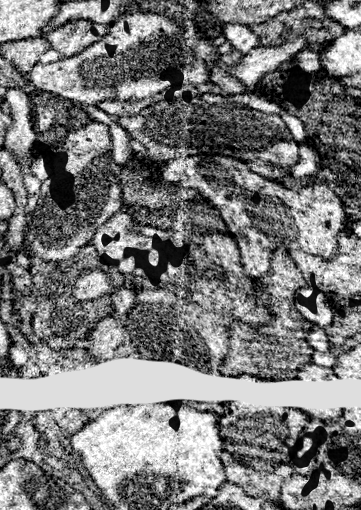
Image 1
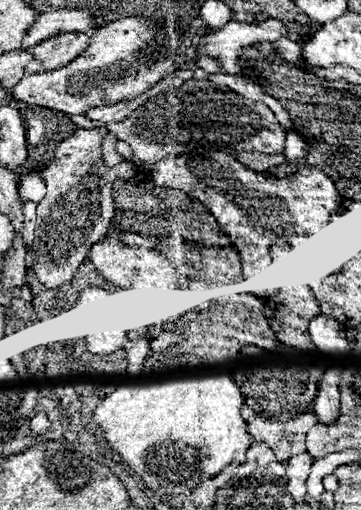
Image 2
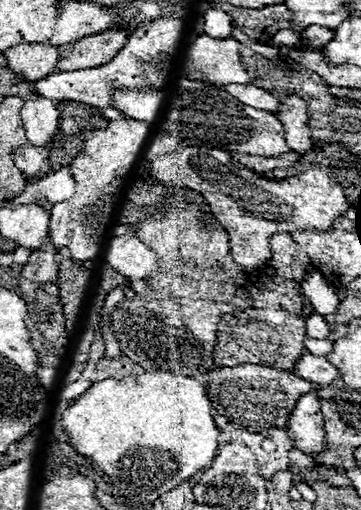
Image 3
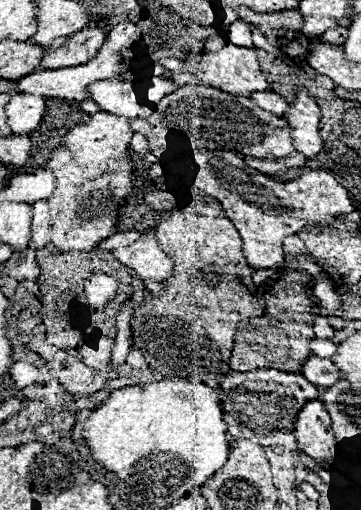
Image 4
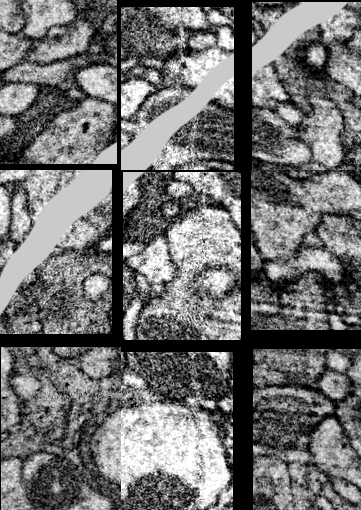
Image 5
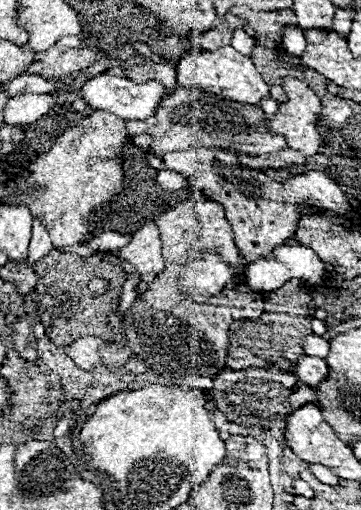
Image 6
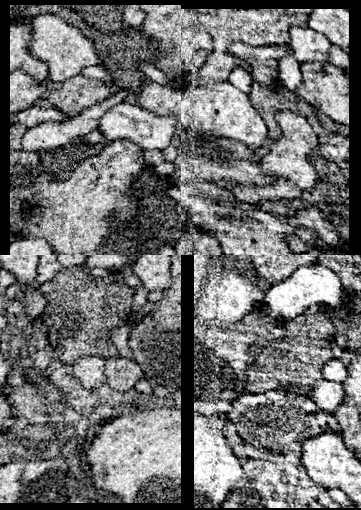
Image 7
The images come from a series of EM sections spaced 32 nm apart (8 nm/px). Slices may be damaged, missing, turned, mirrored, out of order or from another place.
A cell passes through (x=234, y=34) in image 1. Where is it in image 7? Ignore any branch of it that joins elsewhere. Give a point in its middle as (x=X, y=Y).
(x=240, y=77)

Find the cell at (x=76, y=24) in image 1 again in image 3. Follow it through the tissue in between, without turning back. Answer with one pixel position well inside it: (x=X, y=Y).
(x=95, y=51)

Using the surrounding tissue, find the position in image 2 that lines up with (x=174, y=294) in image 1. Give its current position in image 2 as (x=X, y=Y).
(x=186, y=331)

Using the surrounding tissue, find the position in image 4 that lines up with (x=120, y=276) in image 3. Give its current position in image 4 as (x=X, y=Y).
(x=142, y=282)

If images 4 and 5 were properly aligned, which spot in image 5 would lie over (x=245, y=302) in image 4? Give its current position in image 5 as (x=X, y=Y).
(x=261, y=297)

